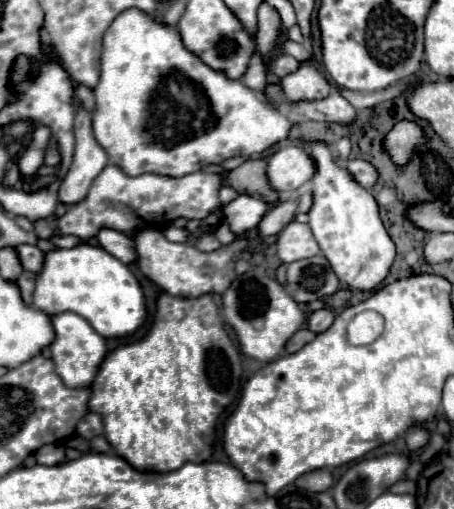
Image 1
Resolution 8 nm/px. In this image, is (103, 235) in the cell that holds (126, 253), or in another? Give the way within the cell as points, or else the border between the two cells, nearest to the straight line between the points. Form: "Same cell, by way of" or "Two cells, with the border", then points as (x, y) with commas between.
Same cell, by way of (116, 249)

